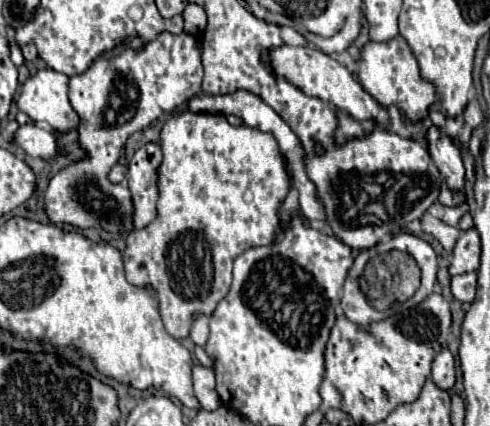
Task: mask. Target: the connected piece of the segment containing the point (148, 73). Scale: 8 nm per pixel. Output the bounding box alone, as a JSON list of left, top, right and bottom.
[45,31,203,233]

